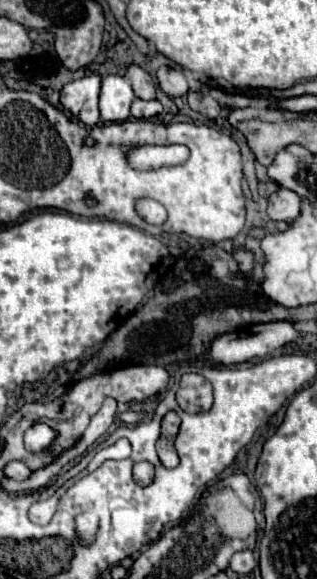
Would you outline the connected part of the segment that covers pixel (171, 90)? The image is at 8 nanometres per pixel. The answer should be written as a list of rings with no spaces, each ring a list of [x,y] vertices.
[[[169,65],[159,67],[157,81],[159,81],[159,87],[171,97],[181,97],[181,95],[187,95],[189,91],[187,77],[179,67],[169,67]]]

